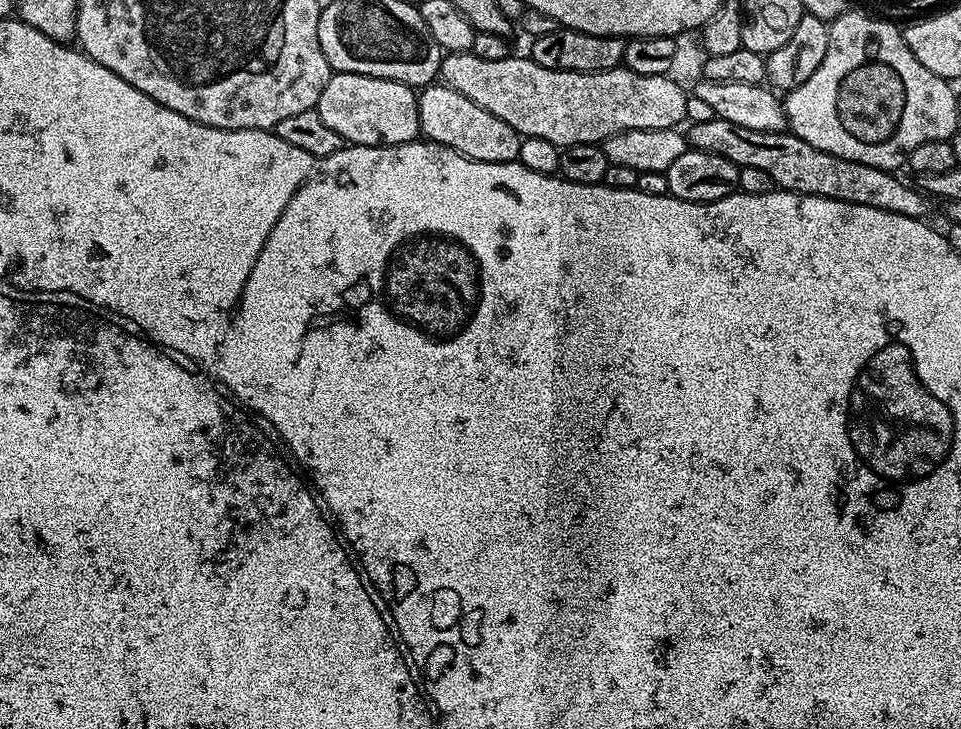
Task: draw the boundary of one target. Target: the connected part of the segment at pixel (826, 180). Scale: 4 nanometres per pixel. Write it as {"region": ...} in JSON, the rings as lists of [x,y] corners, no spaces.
{"region":[[[717,119],[692,124],[689,129],[686,140],[691,147],[710,154],[722,154],[722,158],[730,158],[730,162],[739,164],[741,168],[758,166],[758,170],[766,170],[766,174],[770,174],[773,185],[780,190],[802,192],[805,196],[828,196],[831,200],[874,206],[878,210],[917,218],[927,217],[934,203],[933,197],[919,187],[911,188],[906,181],[899,180],[895,171],[826,154],[787,131],[746,130],[746,126],[734,126],[734,122]]]}

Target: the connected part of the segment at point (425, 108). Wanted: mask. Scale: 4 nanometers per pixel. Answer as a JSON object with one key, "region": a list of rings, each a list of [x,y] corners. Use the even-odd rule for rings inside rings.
{"region":[[[433,82],[419,89],[416,101],[420,136],[423,139],[452,148],[471,160],[507,164],[519,161],[522,139],[520,133],[506,126],[502,118],[494,118],[490,110],[482,110],[478,102],[470,102],[466,94],[458,94],[458,90],[447,88],[443,82]]]}

